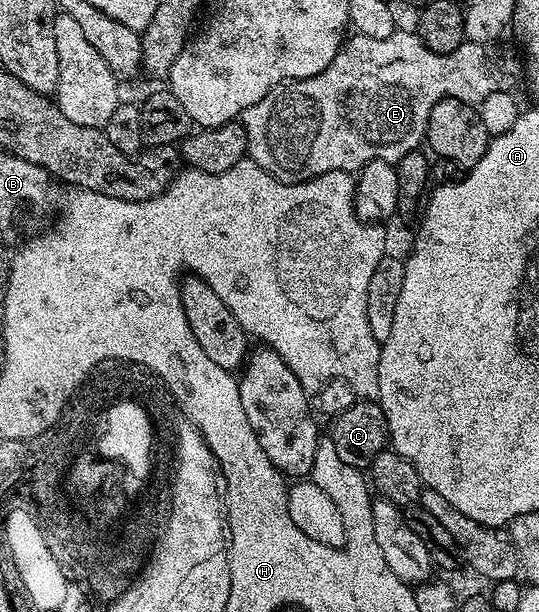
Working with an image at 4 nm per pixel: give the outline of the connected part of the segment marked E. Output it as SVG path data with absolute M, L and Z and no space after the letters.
M395 31L391 35L387 35L387 39L367 39L353 35L342 44L340 51L335 55L335 59L331 59L329 66L323 71L319 71L319 75L311 75L307 79L299 79L298 81L283 81L271 91L267 91L267 95L263 95L263 99L259 99L259 103L247 107L247 111L241 113L239 120L247 135L247 157L248 160L259 163L259 167L263 167L263 171L270 173L275 179L286 181L288 185L294 185L300 181L310 181L327 171L335 171L336 169L342 169L345 173L360 171L365 165L375 160L396 163L403 159L403 155L418 152L422 148L421 145L425 141L425 128L431 115L431 107L435 107L435 103L448 97L454 97L466 103L480 103L487 95L492 95L495 92L510 92L514 88L512 85L517 80L520 82L522 77L523 61L518 50L516 53L515 50L508 49L505 43L491 45L466 43L450 53L436 53L428 49L413 31L409 31L409 33Z

